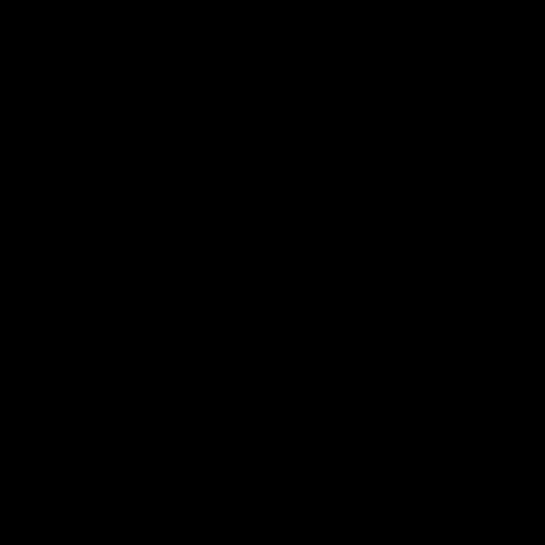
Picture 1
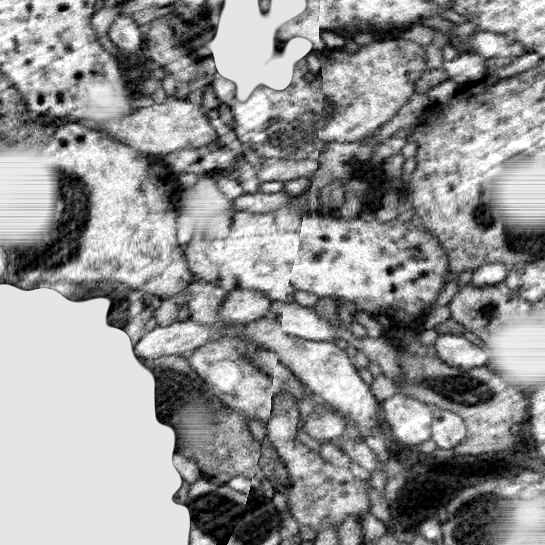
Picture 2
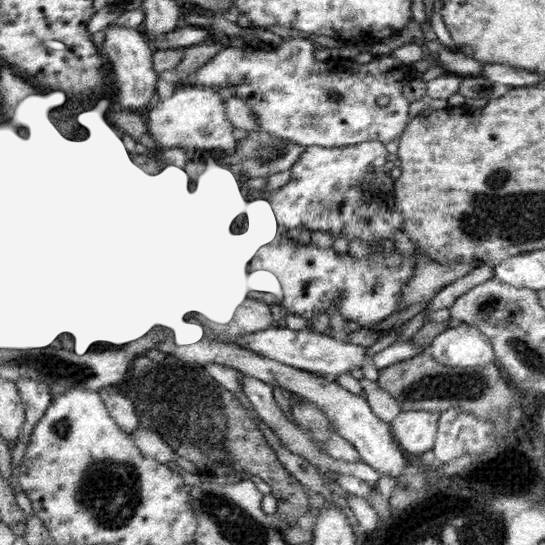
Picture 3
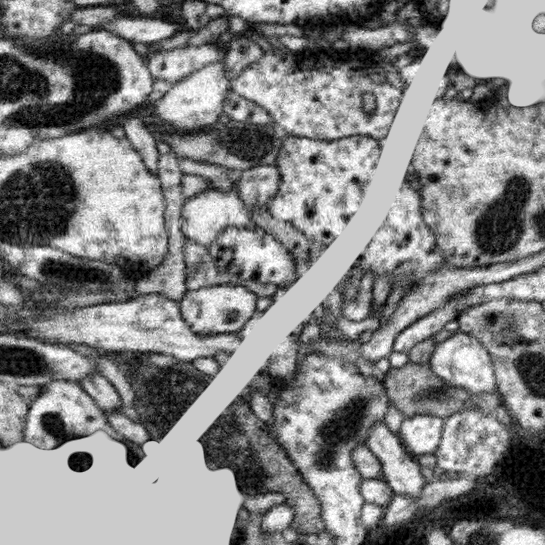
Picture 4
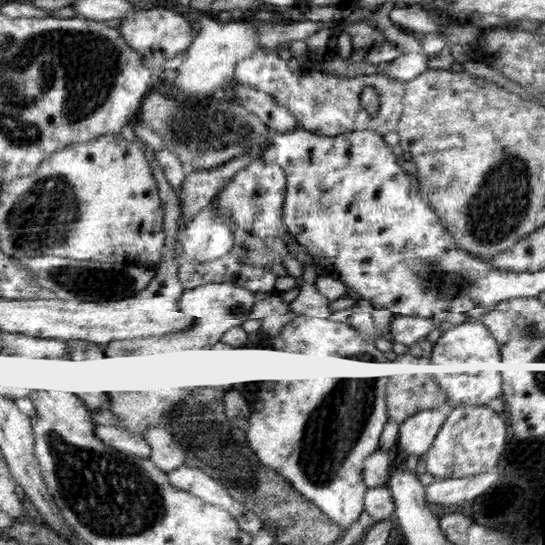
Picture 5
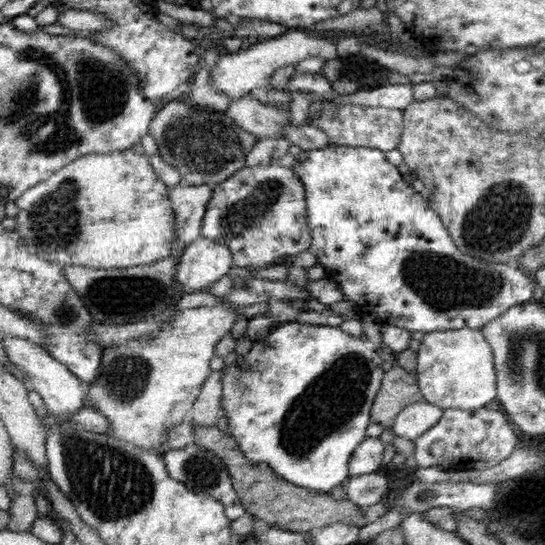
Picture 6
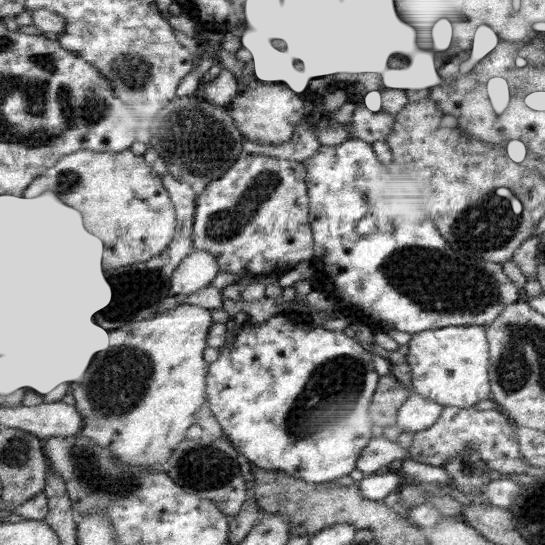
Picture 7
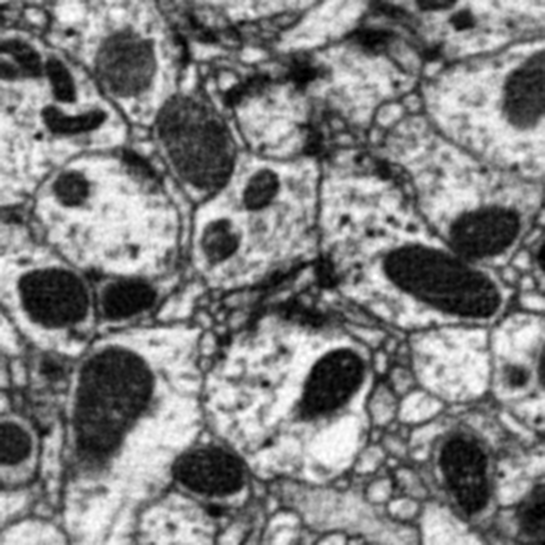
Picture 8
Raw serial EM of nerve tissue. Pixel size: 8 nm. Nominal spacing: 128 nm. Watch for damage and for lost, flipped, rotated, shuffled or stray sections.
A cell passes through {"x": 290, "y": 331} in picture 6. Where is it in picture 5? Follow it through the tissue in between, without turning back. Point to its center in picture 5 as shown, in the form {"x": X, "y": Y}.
{"x": 323, "y": 411}

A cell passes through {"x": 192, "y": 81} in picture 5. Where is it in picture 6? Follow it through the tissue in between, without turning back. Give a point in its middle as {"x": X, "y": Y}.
{"x": 234, "y": 74}

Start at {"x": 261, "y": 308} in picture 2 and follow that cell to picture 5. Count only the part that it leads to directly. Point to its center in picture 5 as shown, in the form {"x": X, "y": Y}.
{"x": 140, "y": 396}

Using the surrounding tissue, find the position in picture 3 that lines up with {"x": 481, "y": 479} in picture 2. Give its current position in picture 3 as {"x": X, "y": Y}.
{"x": 485, "y": 489}

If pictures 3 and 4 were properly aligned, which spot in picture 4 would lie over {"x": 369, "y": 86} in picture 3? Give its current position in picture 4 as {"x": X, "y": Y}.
{"x": 353, "y": 75}

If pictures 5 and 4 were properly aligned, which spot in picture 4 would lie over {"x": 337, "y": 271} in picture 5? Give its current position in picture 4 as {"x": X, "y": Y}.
{"x": 354, "y": 288}

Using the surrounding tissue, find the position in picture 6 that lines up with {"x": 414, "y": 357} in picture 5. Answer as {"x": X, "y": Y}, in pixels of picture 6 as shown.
{"x": 405, "y": 362}

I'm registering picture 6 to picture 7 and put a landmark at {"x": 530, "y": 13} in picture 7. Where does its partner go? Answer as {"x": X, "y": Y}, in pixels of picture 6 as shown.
{"x": 524, "y": 15}

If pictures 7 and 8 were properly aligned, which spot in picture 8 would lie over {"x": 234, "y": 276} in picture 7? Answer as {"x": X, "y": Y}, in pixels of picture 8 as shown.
{"x": 236, "y": 287}

